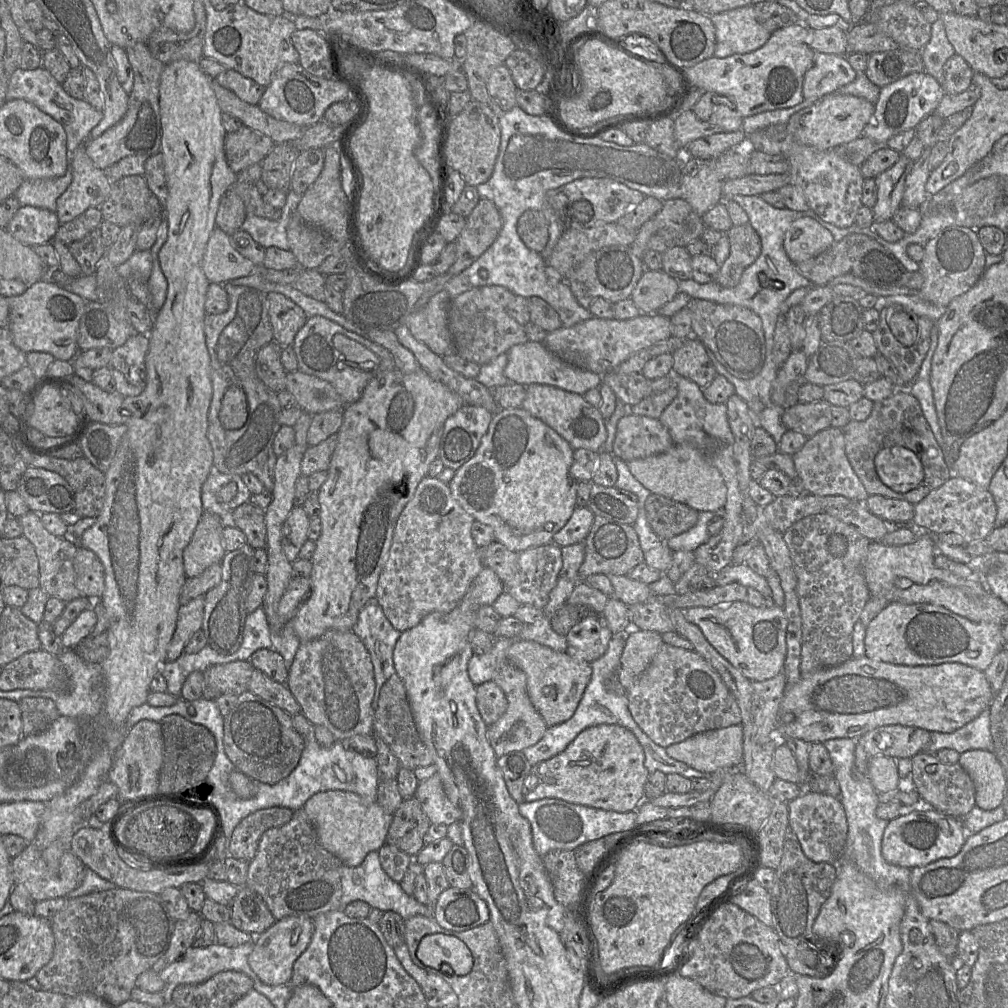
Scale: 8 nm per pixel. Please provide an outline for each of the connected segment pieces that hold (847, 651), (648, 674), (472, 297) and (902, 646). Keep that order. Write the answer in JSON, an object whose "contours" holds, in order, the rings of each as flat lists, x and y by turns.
{"contours":[[[825,513,797,521,783,533,783,538,797,577,802,618,802,677,838,666,853,657,853,627,870,598,864,562,871,541,855,527]],[[665,643,628,690,627,698,636,724,664,748,697,733,742,723,740,708,720,675,694,650]],[[490,285,474,287,452,298,447,313,447,324,455,353,482,366,507,353,511,347,528,342,524,326,507,313,507,306,515,296,506,287]],[[890,602,866,627,865,656,894,665,928,666,961,663,984,672,1006,644,1001,634,1003,625,992,622,972,622,943,606]]]}

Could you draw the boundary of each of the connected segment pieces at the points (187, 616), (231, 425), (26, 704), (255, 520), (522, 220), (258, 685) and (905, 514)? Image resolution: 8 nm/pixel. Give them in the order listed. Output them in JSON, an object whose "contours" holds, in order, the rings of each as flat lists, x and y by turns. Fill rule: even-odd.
{"contours":[[[199,596,180,606,173,638,167,647,167,662,176,660,184,652,193,634,202,629,203,617,204,596]],[[230,387,225,393,219,412,221,425,227,430,241,428,248,419,248,401,240,387]],[[29,697,17,703,22,717,22,736,39,734,60,717,55,703,49,698]],[[251,502,237,507,232,513,232,523,246,536,247,543,256,549,264,548,267,542,266,510]],[[543,211,523,212,517,221,517,233,529,249,541,253,549,238,548,221]],[[254,669,248,683,248,691,281,708,293,716,301,713,301,707,286,684,280,684]],[[869,495,863,504,873,515,887,523,912,523,915,513,910,502,881,495]]]}

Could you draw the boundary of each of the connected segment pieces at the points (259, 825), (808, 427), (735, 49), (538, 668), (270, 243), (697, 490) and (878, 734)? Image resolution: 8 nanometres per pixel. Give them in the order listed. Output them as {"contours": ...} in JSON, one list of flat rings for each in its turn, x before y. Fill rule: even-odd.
{"contours":[[[274,806,257,810,240,821,227,843,228,856,250,862,254,859,261,836,270,828,288,823,293,810]],[[824,399,811,403,797,403,786,407,781,417,787,430,811,438,819,431,831,427,831,404]],[[752,5,727,10,710,17,716,36,713,56,717,58,752,52,764,45,772,34,757,21]],[[515,641,507,650,505,660,526,674,529,699,548,727,571,718,591,679,591,663,576,660,566,652,558,652,534,641]],[[288,190,287,200,278,220,270,220,252,214,246,215,241,229,248,232,252,238,264,248,277,247,290,250,287,237,287,226,290,216,297,210,303,195]],[[690,443,675,444,665,453,632,460,627,466,652,494,670,498,699,512,721,513,726,505,727,489,720,472]],[[888,725,875,728,862,735,856,741,861,744,867,754,872,756,884,755,894,759,912,758,916,754,925,750,931,738,931,732,915,727,902,725]]]}

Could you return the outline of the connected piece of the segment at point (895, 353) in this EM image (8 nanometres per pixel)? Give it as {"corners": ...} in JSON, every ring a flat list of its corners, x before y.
{"corners":[[899,304,884,307,880,311,877,328,871,332,878,353,888,359,897,369,902,387,909,386,916,378,930,348,931,331,937,325,927,317,912,314,917,324,917,340,906,347,894,337,889,327,889,320,893,314,902,311,903,308]]}

